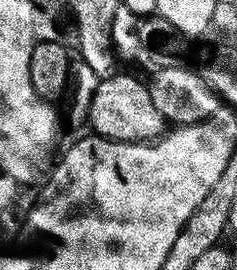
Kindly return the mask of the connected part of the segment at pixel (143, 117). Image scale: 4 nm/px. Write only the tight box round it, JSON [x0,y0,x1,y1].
[87,76,165,144]

